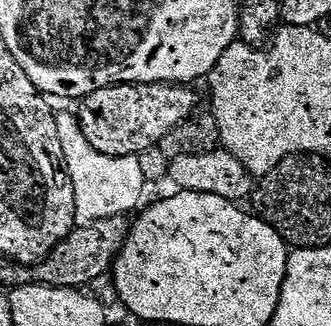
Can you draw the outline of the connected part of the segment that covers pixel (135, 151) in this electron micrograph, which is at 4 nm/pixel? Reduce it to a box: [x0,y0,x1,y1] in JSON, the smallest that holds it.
[79,81,197,157]

